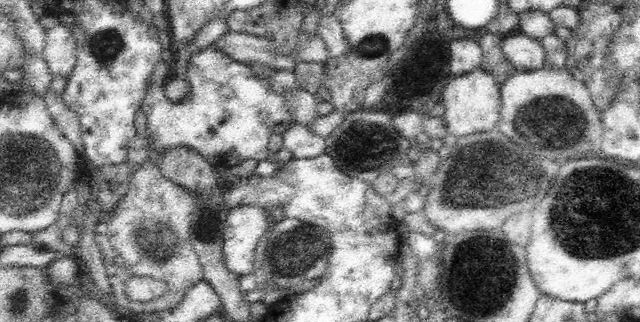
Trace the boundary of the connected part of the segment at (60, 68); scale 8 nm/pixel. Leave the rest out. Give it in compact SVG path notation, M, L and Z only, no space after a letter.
M60 22L46 31L42 57L54 76L68 78L77 64L77 41L67 26Z

